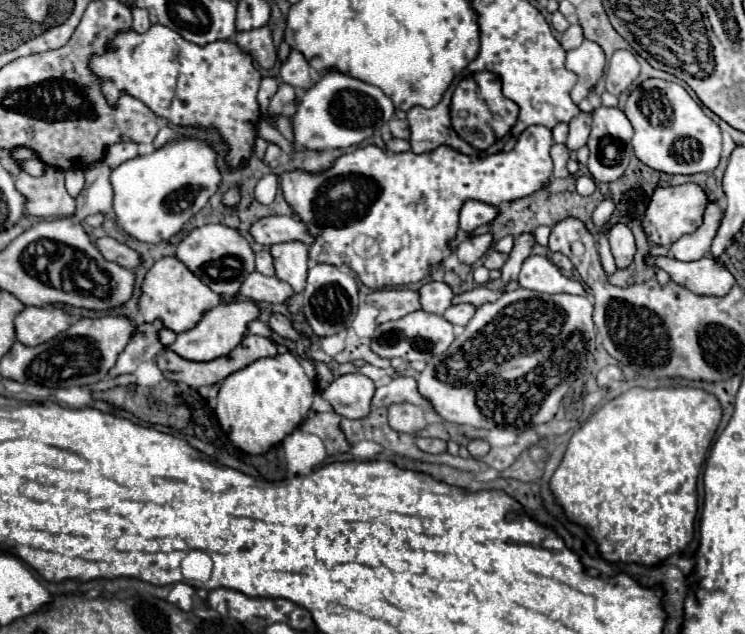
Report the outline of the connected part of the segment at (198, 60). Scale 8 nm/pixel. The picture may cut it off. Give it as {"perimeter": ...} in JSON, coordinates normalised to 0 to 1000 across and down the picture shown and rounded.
{"perimeter":[[[205,38],[197,50],[157,50],[138,85],[119,91],[119,110],[133,123],[136,148],[146,167],[157,167],[160,151],[170,148],[189,158],[211,183],[243,199],[291,202],[307,227],[305,256],[321,265],[340,240],[342,196],[348,192],[345,142],[350,117],[340,91],[321,79],[310,63],[264,73],[219,38]]]}

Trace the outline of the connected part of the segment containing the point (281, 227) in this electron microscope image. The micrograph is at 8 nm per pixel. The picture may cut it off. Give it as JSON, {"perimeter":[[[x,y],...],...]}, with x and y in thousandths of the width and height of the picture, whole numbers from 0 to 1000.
{"perimeter":[[[393,341],[348,344],[345,350],[337,353],[334,369],[340,372],[340,379],[345,385],[353,385],[353,388],[374,385],[383,379],[404,379],[404,382],[415,385],[415,379],[420,379],[415,372],[415,366],[409,366],[409,356],[404,353],[404,347],[399,347]]]}

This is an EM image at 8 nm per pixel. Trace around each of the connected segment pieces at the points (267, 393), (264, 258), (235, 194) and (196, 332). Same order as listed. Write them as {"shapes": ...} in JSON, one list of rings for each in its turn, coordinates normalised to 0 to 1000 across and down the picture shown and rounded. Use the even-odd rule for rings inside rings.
{"shapes":[[[[391,555],[348,565],[307,590],[294,612],[289,653],[310,697],[332,716],[353,716],[391,685],[417,647],[423,606]]],[[[350,394],[345,397],[345,407],[342,407],[342,426],[353,435],[366,435],[369,426],[366,426],[366,407],[361,401],[361,394]]],[[[321,293],[307,297],[307,300],[299,306],[299,312],[297,312],[299,325],[307,328],[307,331],[315,331],[318,322],[321,322],[321,315],[323,315],[323,297],[321,297]]],[[[326,473],[299,476],[283,486],[259,521],[240,527],[238,536],[227,546],[227,552],[238,555],[248,568],[264,568],[264,571],[289,568],[291,562],[302,562],[302,555],[310,555],[323,539],[323,530],[332,527],[332,508],[342,505],[345,498],[348,486],[342,483],[342,476],[326,476]]]]}

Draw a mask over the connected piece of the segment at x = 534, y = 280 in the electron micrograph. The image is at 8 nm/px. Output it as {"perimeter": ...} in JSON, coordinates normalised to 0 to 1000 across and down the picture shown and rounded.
{"perimeter":[[[710,404],[705,410],[705,416],[697,429],[697,448],[715,461],[785,464],[785,454],[780,448],[756,435],[753,426],[732,404]]]}

